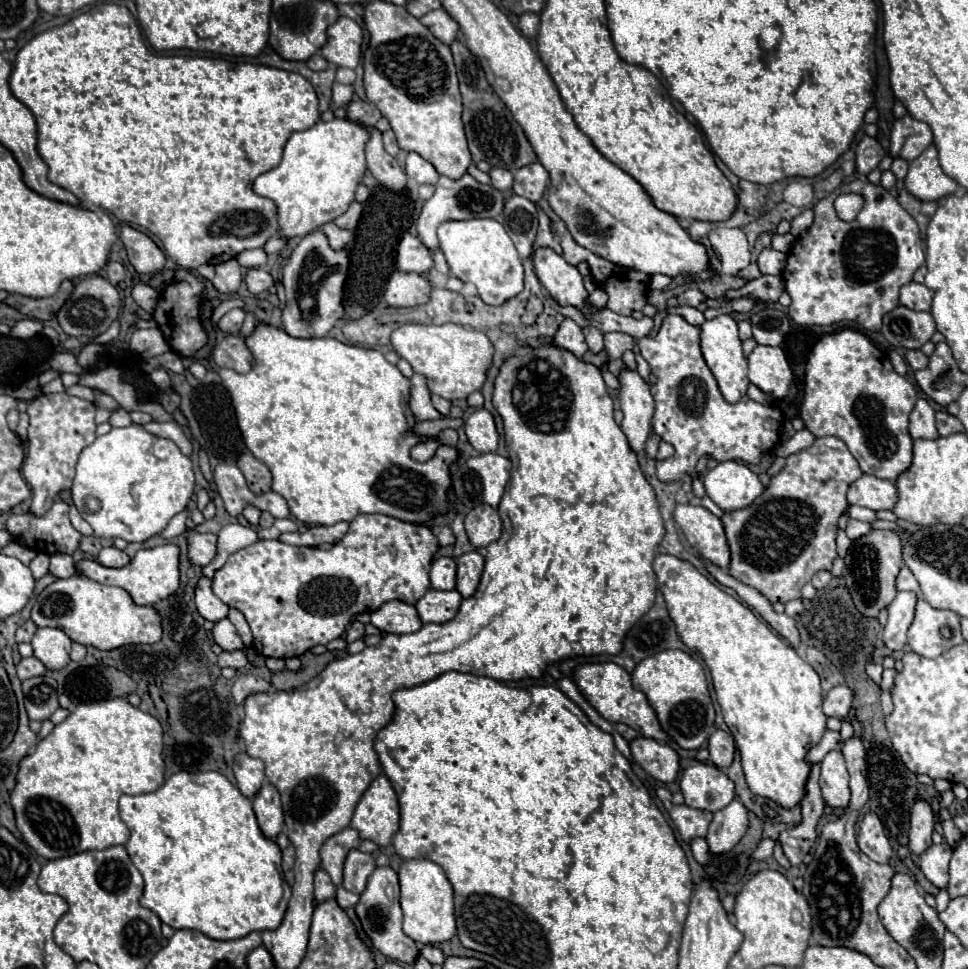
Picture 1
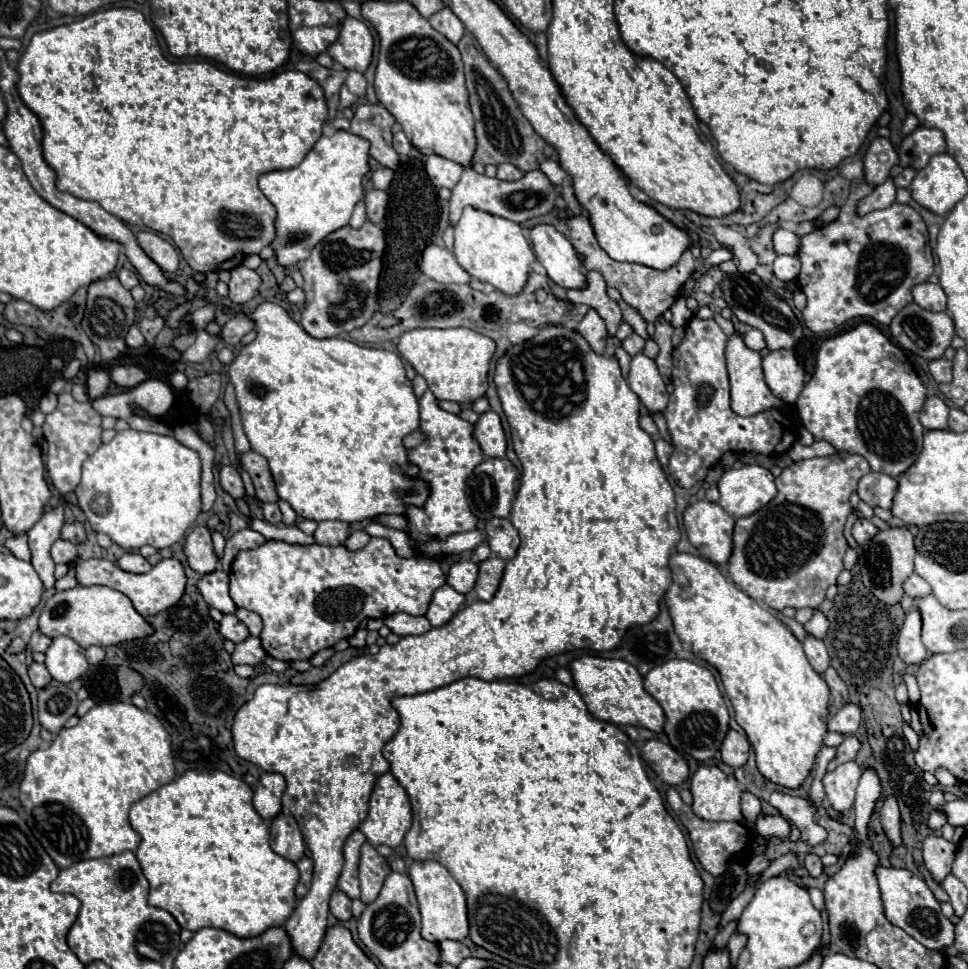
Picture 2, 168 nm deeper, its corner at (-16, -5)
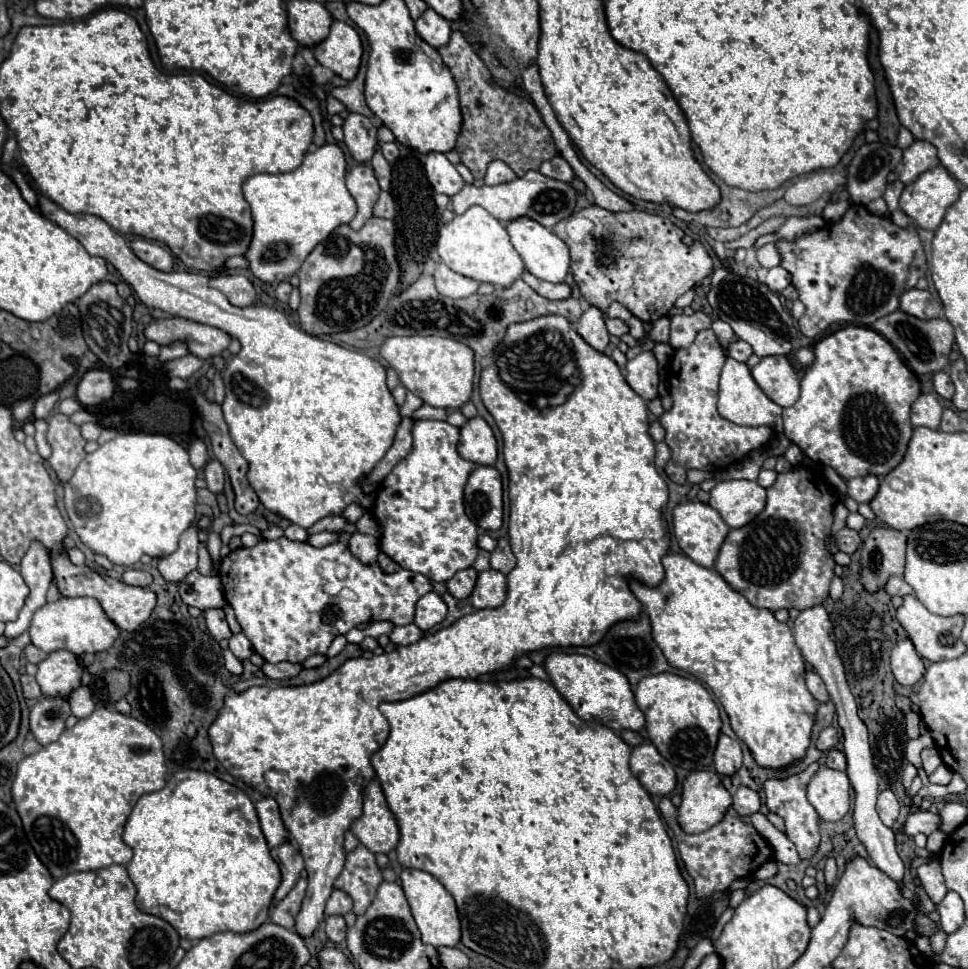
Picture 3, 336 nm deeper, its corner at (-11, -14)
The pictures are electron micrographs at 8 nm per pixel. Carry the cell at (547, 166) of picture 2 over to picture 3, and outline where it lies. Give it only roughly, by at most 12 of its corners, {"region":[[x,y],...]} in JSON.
{"region":[[559,155],[545,161],[539,173],[565,183],[573,179],[569,163]]}

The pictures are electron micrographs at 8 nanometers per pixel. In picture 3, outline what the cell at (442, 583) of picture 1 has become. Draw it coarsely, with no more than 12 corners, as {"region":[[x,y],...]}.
{"region":[[457,571],[447,581],[455,599],[467,599],[473,591],[477,571]]}

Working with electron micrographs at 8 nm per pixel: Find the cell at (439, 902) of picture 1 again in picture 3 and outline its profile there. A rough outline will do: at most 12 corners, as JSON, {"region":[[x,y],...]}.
{"region":[[403,869],[401,885],[425,945],[455,947],[451,893],[429,873]]}

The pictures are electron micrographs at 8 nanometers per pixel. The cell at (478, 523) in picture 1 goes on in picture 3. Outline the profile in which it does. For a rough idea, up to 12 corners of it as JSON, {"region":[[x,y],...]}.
{"region":[[497,539],[491,567],[507,575],[515,555],[507,539]]}

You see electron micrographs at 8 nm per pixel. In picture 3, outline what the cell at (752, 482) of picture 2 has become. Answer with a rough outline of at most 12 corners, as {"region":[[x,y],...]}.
{"region":[[721,481],[709,505],[729,527],[743,527],[765,507],[757,481]]}

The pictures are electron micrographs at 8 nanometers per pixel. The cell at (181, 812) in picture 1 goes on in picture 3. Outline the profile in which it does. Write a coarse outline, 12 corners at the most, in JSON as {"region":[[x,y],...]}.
{"region":[[178,771],[123,841],[137,907],[249,933],[281,883],[251,799]]}

